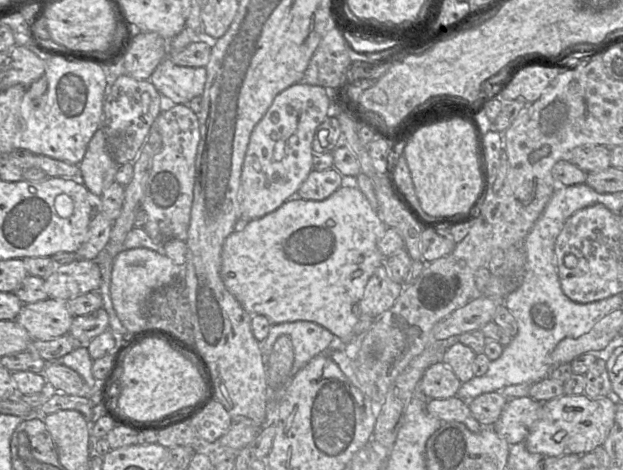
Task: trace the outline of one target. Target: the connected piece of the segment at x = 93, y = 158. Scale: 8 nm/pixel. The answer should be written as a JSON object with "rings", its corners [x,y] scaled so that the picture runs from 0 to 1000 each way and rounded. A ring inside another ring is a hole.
{"rings":[[[162,270],[148,289],[125,353],[135,396],[154,417],[162,417],[165,406],[183,387],[193,351],[178,332]]]}

